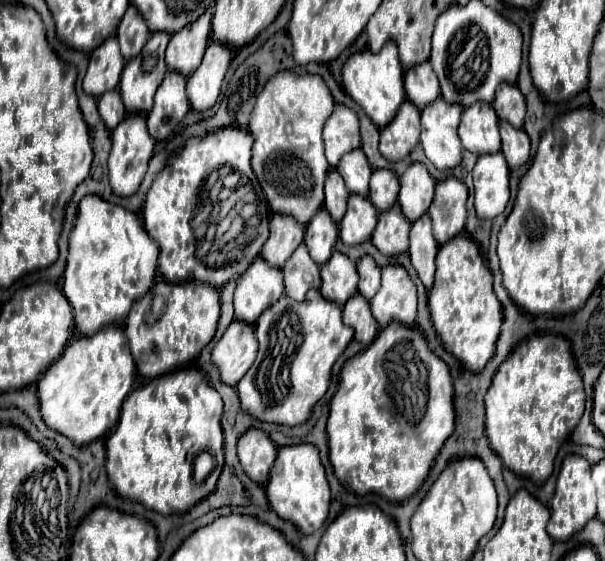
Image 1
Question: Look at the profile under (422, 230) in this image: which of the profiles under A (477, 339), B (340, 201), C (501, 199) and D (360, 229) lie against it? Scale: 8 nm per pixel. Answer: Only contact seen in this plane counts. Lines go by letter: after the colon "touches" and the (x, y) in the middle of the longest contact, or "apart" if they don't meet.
A: touches (435, 268)
B: apart
C: apart
D: apart

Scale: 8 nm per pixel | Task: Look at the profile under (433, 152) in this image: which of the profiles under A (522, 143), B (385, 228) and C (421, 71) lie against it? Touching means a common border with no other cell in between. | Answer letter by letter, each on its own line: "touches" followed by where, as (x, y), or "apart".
A: apart
B: apart
C: touches (431, 102)

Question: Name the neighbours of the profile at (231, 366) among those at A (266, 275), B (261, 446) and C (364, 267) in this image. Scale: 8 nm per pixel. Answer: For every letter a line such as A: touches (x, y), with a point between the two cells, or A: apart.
A: touches (244, 321)
B: apart
C: apart

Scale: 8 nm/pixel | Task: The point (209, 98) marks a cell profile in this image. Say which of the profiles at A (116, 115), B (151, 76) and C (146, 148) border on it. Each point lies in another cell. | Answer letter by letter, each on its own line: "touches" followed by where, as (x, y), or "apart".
A: apart
B: apart
C: apart

